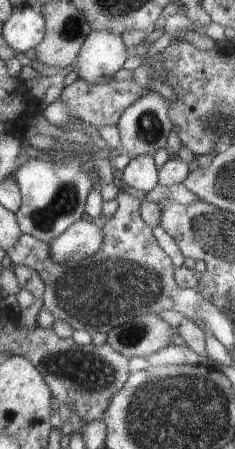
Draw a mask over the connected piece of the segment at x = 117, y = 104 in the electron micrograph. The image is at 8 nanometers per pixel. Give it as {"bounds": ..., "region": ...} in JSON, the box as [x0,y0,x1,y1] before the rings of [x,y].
{"bounds":[60,78,151,128],"region":[[[77,78],[76,81],[62,90],[60,97],[61,100],[65,100],[65,104],[69,106],[73,116],[77,116],[79,120],[84,120],[85,123],[103,128],[103,126],[117,127],[123,112],[129,110],[131,104],[139,102],[149,92],[151,92],[151,89],[147,88],[147,86],[141,86],[141,84],[132,80],[111,81],[109,84],[93,86],[93,84],[85,82],[85,80]]]}

